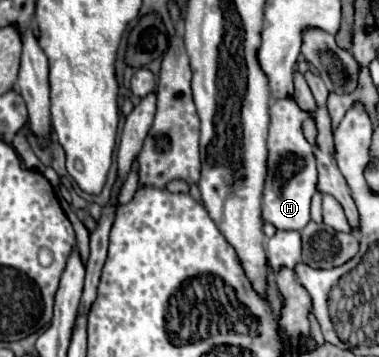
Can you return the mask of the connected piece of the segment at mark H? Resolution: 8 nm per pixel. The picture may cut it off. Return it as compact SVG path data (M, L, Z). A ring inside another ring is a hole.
M278 99L270 107L270 135L268 135L268 179L262 199L262 217L276 229L296 229L302 231L310 221L310 199L316 193L316 159L312 145L302 135L302 121L310 113L302 111L298 103L288 99ZM278 171L282 183L274 183L274 173Z

